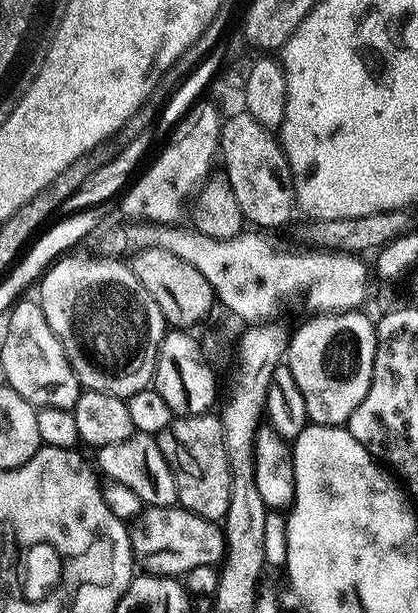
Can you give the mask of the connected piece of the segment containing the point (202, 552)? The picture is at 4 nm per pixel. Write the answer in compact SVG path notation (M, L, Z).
M178 504L170 506L147 506L129 522L131 552L136 559L143 561L142 569L158 572L160 575L181 576L197 564L215 566L224 561L224 531L219 522L210 522L183 509Z

